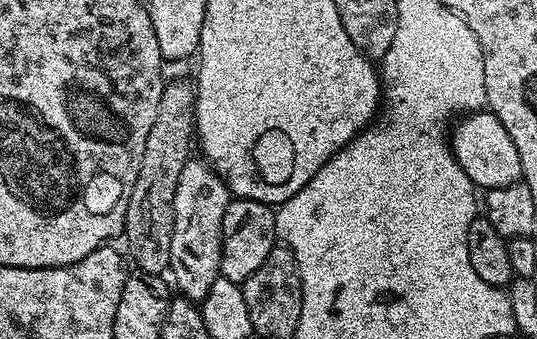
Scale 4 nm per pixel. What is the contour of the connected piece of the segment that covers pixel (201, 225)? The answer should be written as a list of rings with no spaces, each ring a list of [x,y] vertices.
[[[197,158],[187,159],[180,169],[180,181],[176,181],[169,274],[174,275],[173,286],[176,291],[178,286],[179,296],[200,301],[220,277],[224,209],[228,209],[232,196],[226,182],[214,172],[205,158]]]

